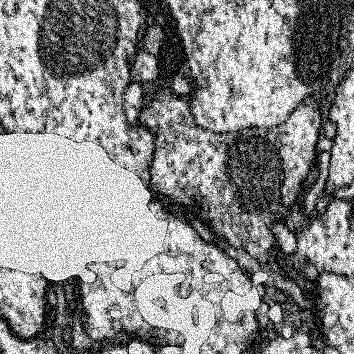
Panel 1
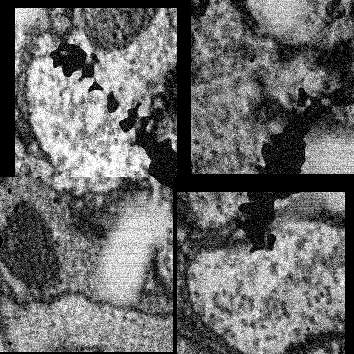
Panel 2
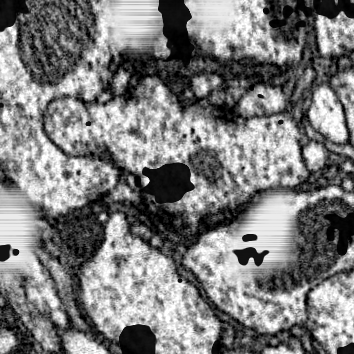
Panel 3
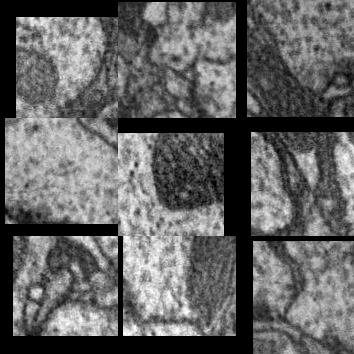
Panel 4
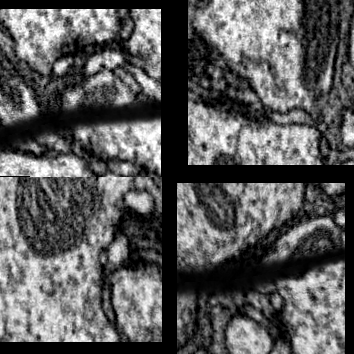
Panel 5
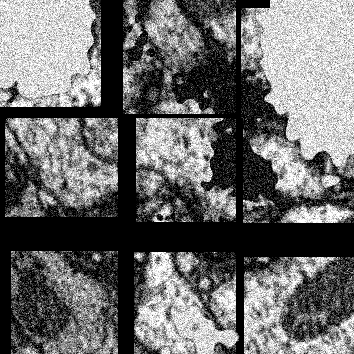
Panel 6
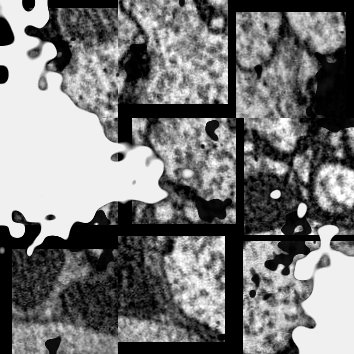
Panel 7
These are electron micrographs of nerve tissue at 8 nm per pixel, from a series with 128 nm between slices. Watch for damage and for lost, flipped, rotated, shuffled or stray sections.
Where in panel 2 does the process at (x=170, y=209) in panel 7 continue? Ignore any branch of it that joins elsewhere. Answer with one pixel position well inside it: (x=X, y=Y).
(x=165, y=231)

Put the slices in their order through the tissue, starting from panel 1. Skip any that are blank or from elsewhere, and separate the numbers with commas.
1, 4, 5, 3, 6, 2, 7

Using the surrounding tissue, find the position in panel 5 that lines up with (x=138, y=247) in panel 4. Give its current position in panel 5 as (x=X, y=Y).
(x=244, y=39)

